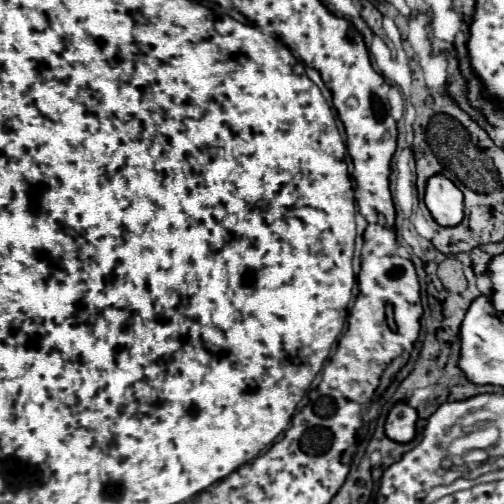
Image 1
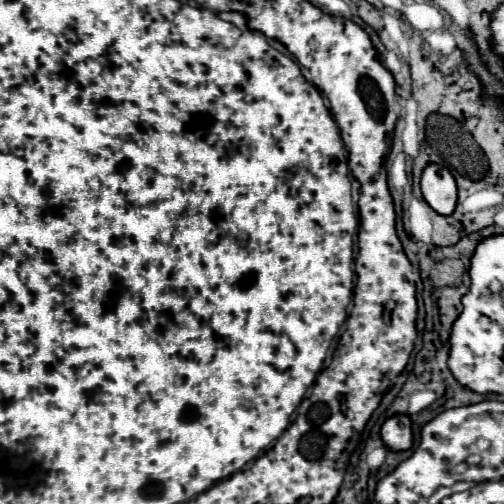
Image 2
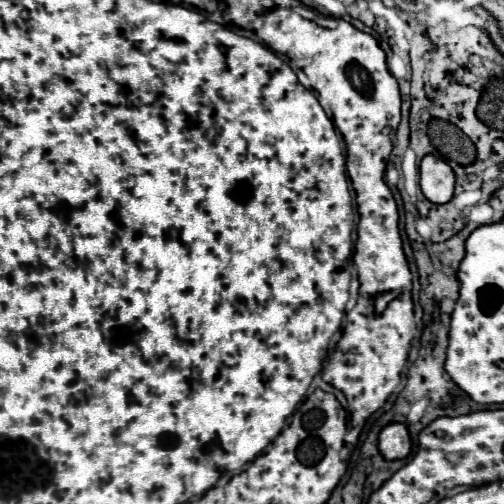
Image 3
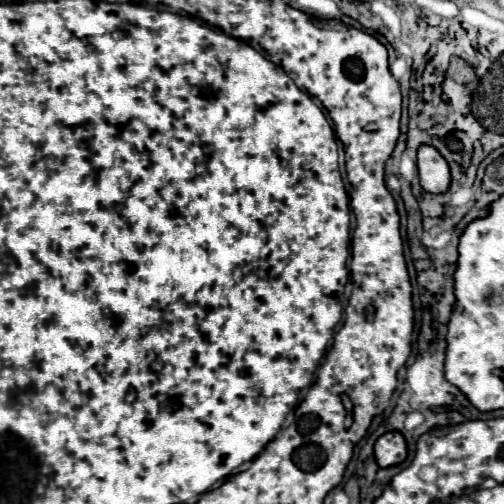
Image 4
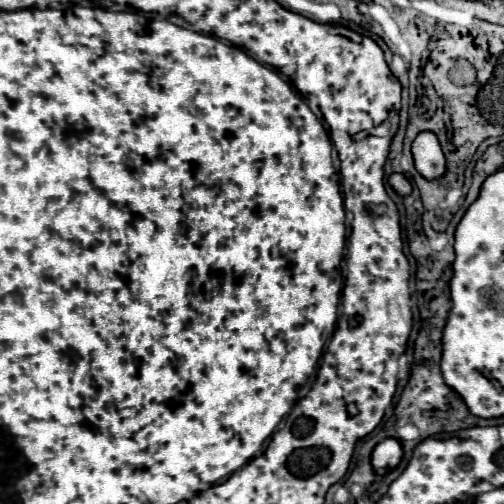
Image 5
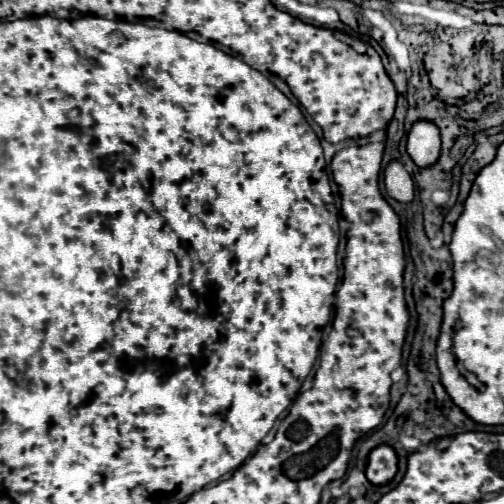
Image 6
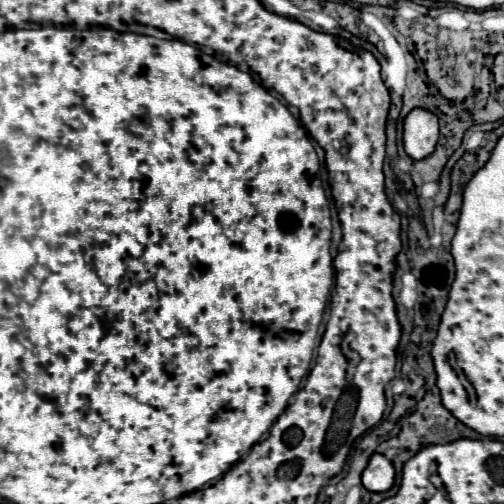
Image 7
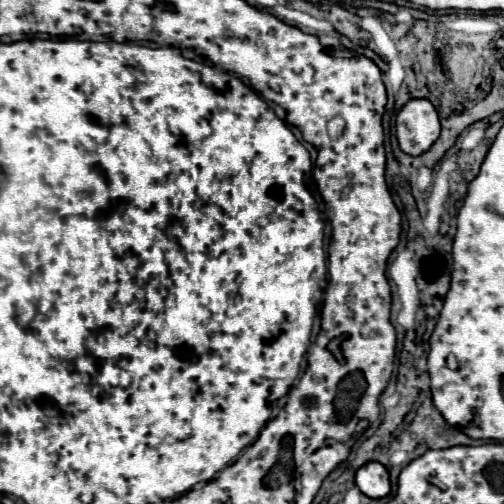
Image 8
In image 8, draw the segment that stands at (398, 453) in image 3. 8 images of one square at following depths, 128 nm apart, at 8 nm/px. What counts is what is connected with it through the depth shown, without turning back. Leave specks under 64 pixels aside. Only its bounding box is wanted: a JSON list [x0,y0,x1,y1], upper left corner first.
[356,462,390,498]

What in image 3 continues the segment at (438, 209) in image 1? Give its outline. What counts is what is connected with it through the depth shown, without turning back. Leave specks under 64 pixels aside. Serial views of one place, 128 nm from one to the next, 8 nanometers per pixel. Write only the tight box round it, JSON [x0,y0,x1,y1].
[420,154,454,204]

